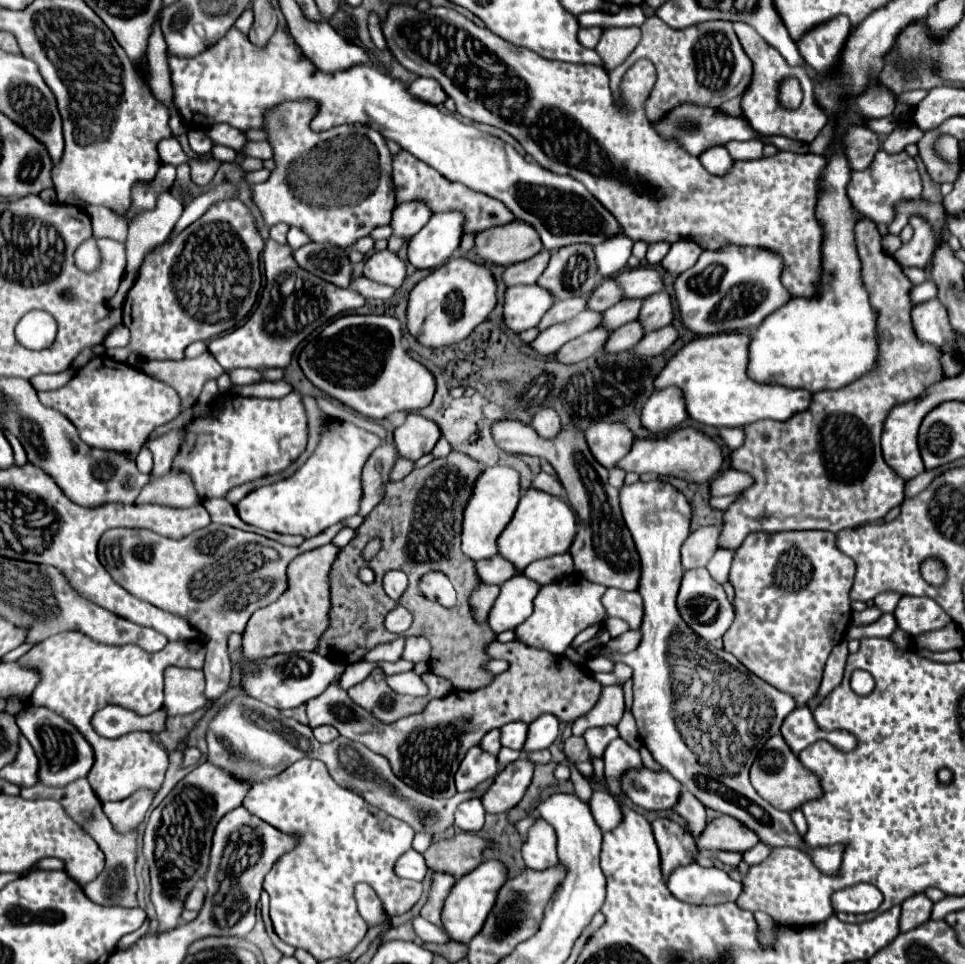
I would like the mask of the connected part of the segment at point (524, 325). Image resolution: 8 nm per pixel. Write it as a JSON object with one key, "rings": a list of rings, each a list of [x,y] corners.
{"rings":[[[537,284],[511,286],[503,294],[503,322],[513,332],[535,328],[553,302],[555,298]]]}

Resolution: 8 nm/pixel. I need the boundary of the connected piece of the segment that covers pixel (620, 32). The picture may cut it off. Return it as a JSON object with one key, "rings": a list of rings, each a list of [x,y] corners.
{"rings":[[[607,28],[595,46],[595,52],[603,60],[605,70],[613,70],[619,66],[641,40],[639,28]]]}

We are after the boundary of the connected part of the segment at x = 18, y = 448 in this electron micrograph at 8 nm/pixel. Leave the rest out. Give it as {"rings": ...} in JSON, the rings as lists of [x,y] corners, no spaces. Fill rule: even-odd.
{"rings":[[[7,432],[7,438],[9,438],[9,442],[11,442],[11,446],[13,446],[13,452],[15,452],[15,464],[17,466],[23,466],[23,464],[27,464],[27,458],[25,458],[25,450],[23,450],[23,446],[19,444],[19,440],[13,436],[9,436],[9,432]]]}

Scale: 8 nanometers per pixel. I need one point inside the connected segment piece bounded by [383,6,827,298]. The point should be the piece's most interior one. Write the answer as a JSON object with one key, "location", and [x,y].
{"location":[563,114]}

